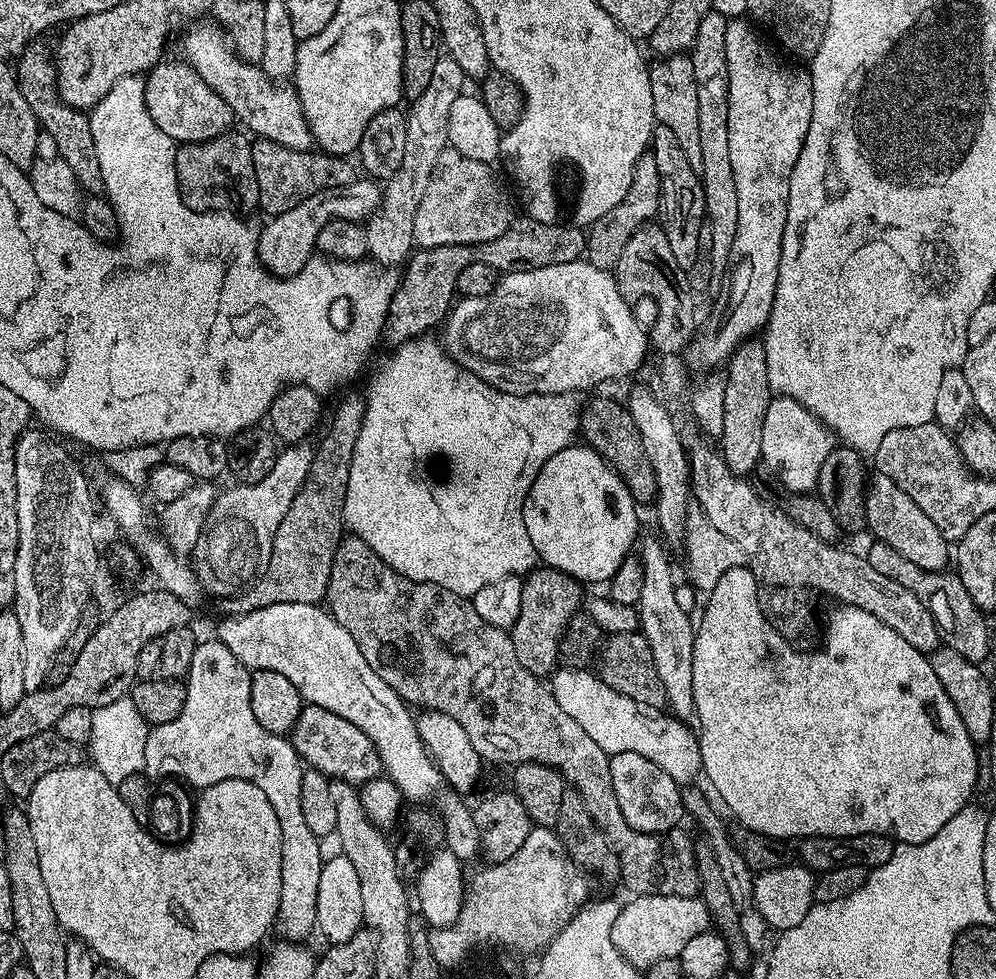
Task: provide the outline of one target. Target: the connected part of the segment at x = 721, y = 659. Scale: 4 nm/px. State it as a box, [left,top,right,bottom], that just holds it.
[694,570,978,844]

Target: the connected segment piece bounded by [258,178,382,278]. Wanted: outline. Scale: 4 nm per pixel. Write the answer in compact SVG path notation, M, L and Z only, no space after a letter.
M358 178L354 183L347 184L346 186L322 190L318 194L314 194L310 198L298 202L298 206L294 206L282 214L271 217L271 219L267 221L268 225L263 225L263 228L260 231L260 242L258 244L260 263L274 276L283 278L285 276L298 274L304 269L306 262L311 260L316 252L318 234L322 234L322 226L326 226L331 220L367 221L377 210L379 210L381 195L382 188L377 181L371 178Z

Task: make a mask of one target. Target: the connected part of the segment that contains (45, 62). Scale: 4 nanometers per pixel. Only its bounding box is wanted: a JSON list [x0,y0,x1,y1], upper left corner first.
[15,43,106,194]

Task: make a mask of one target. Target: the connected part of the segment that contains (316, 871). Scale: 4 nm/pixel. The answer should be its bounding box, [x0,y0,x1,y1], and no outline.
[144,638,324,942]

